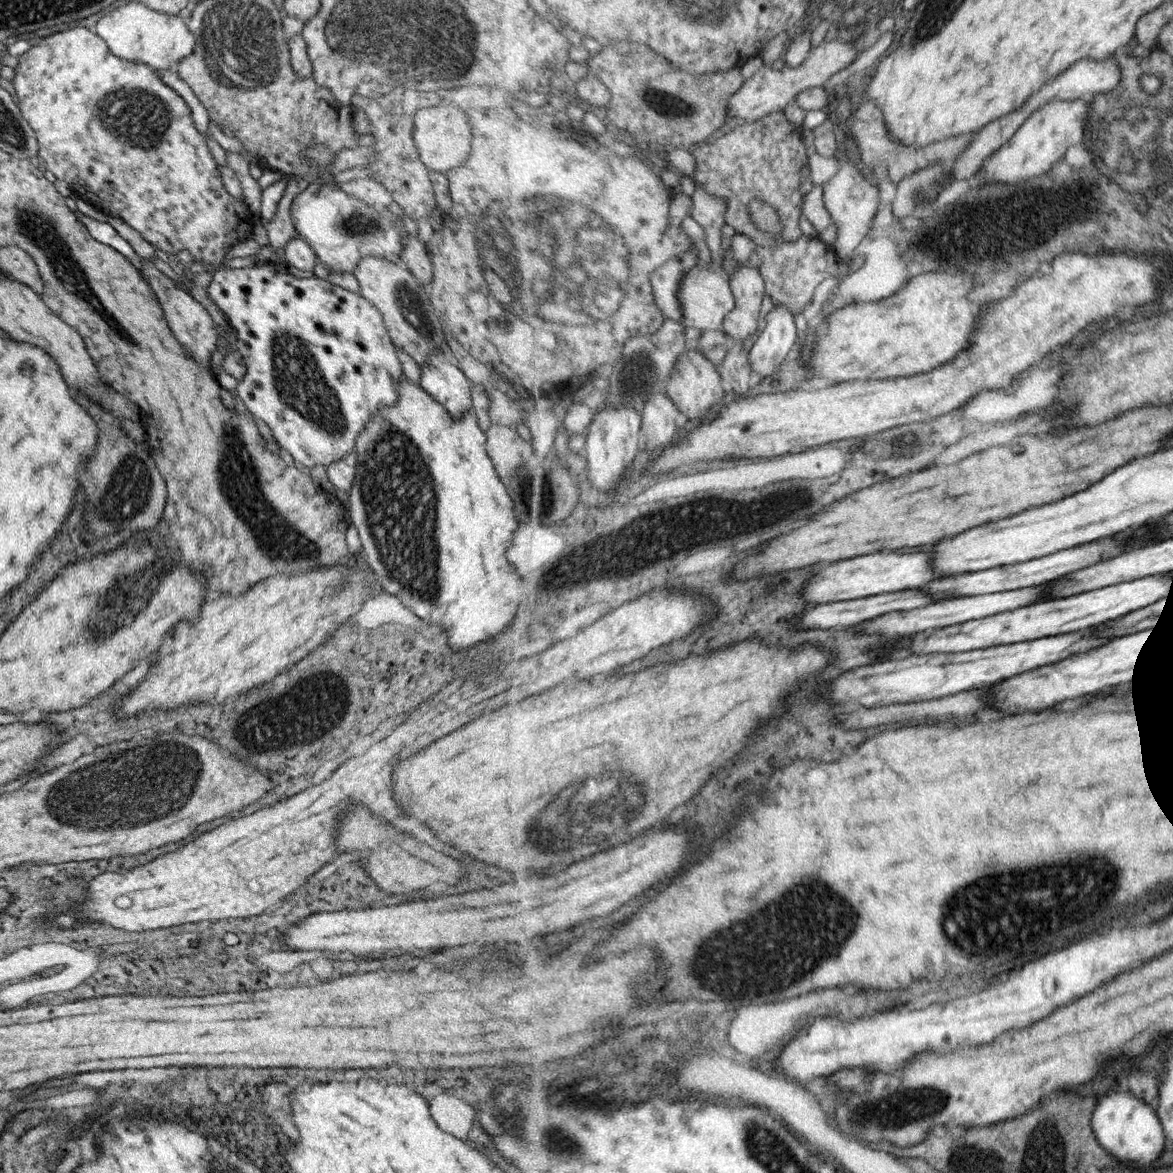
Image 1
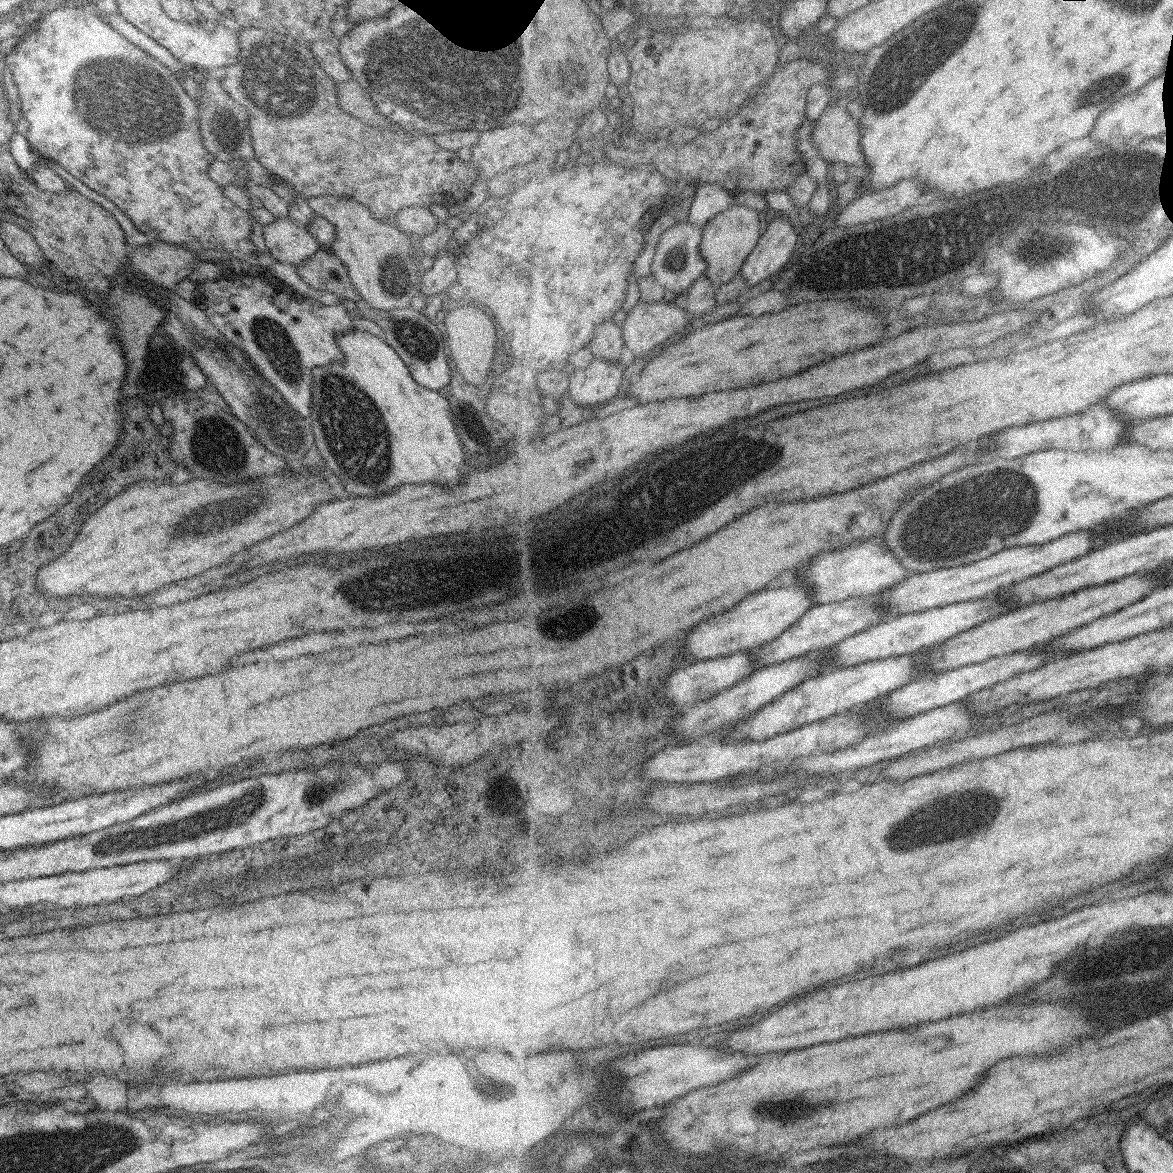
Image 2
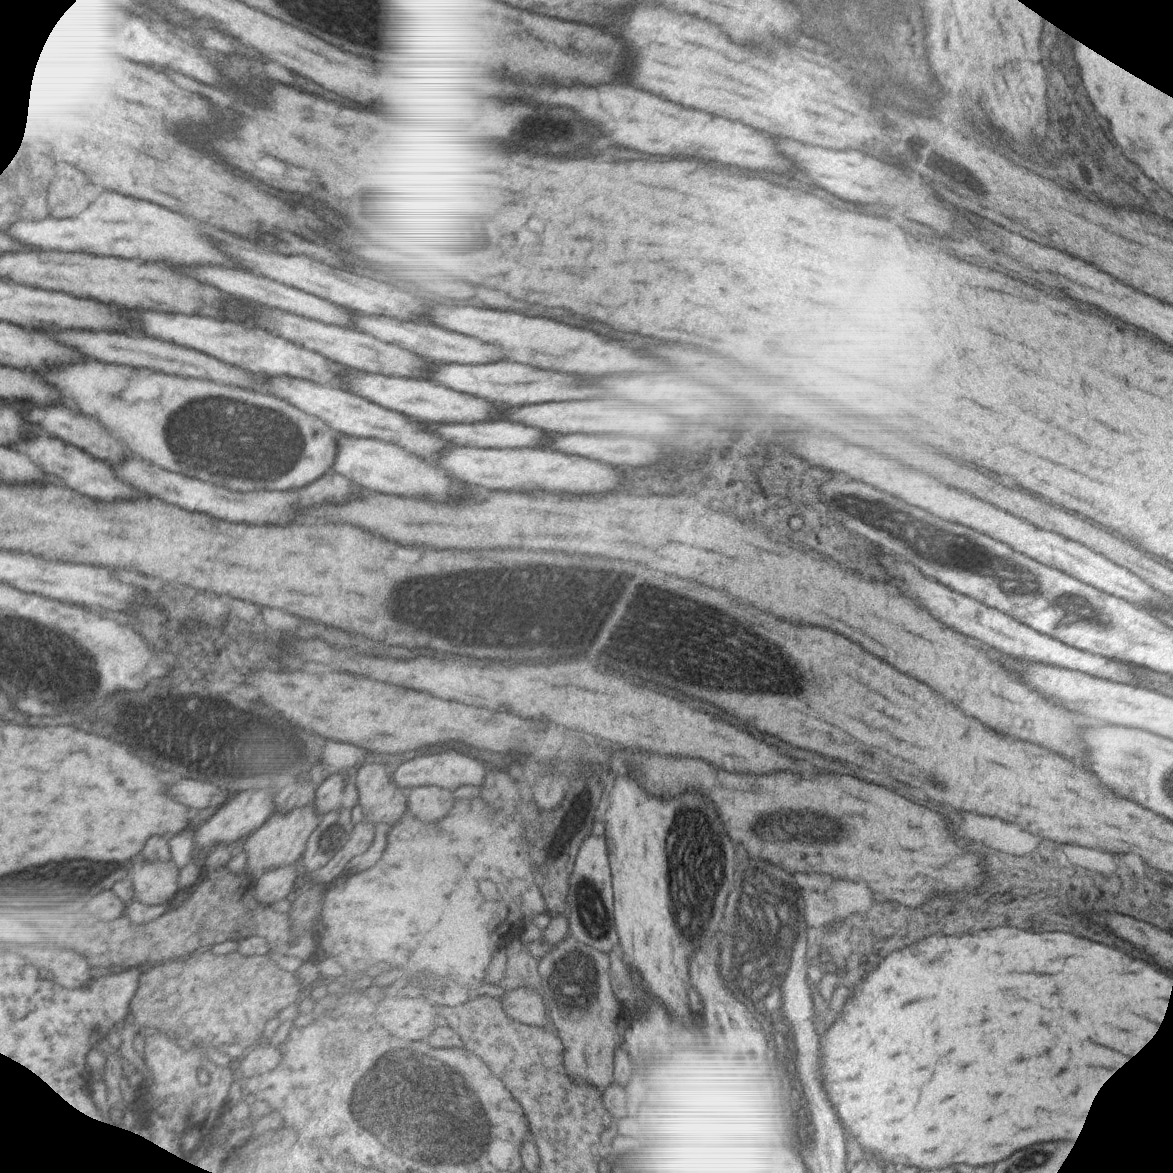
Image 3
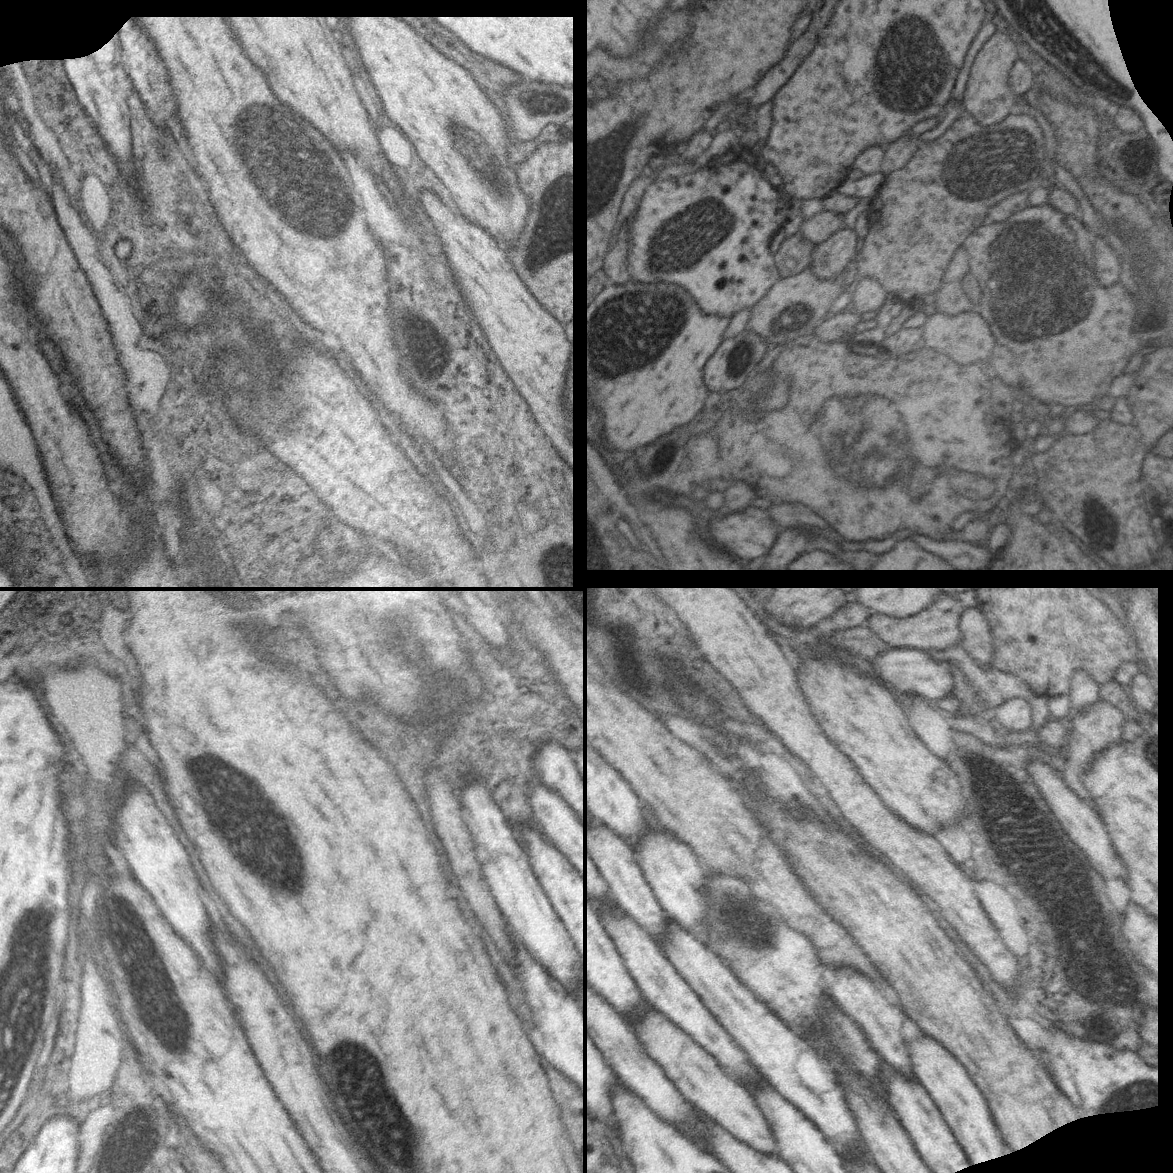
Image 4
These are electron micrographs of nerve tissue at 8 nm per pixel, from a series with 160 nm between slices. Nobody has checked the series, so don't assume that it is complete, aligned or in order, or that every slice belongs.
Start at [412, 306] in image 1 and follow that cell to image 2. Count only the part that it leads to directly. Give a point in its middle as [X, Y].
[379, 256]

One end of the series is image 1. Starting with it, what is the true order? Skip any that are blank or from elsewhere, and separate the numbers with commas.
1, 4, 2, 3

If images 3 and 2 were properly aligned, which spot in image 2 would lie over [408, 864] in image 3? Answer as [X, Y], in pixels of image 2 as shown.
[590, 260]

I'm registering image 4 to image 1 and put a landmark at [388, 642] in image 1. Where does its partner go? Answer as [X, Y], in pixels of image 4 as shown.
[488, 415]

